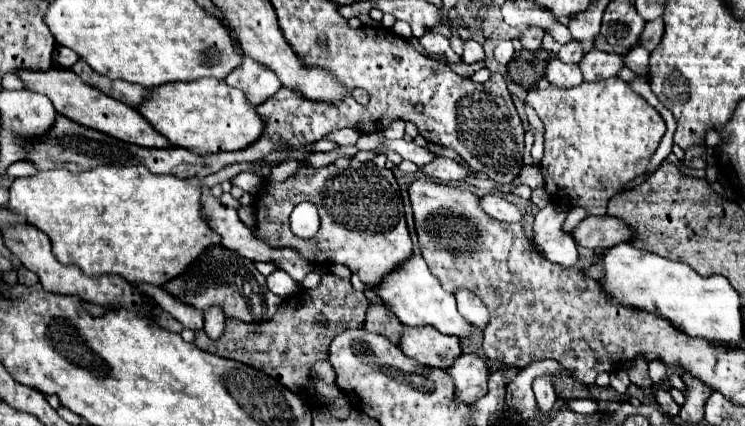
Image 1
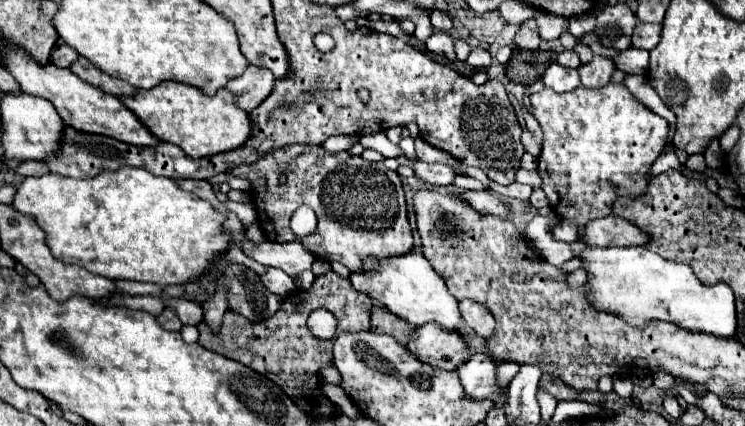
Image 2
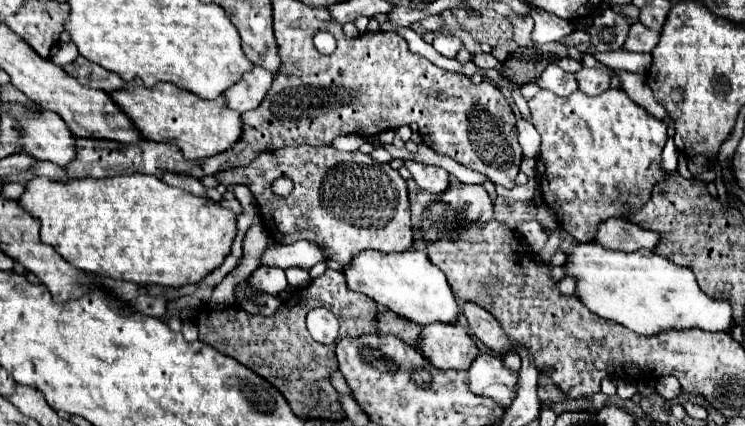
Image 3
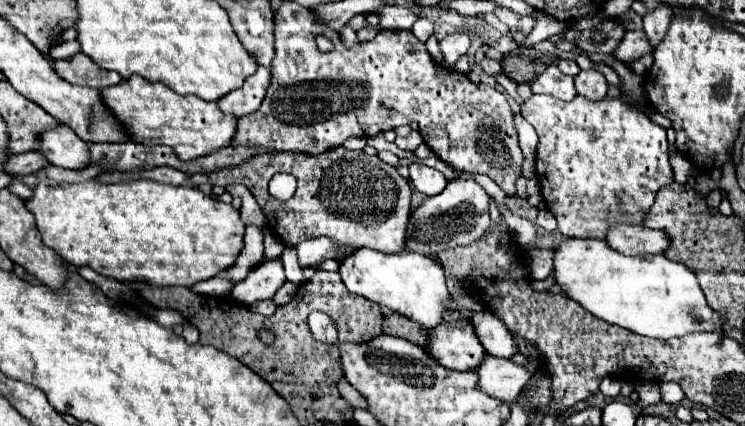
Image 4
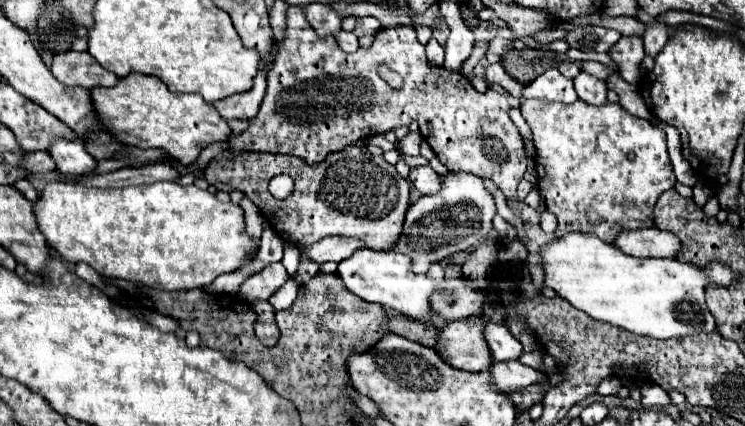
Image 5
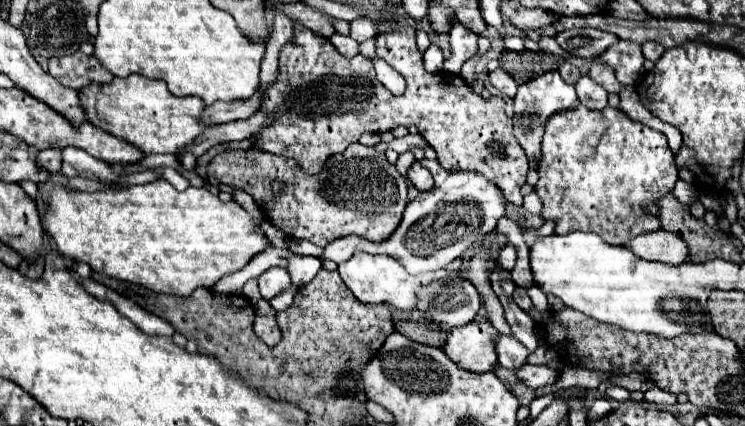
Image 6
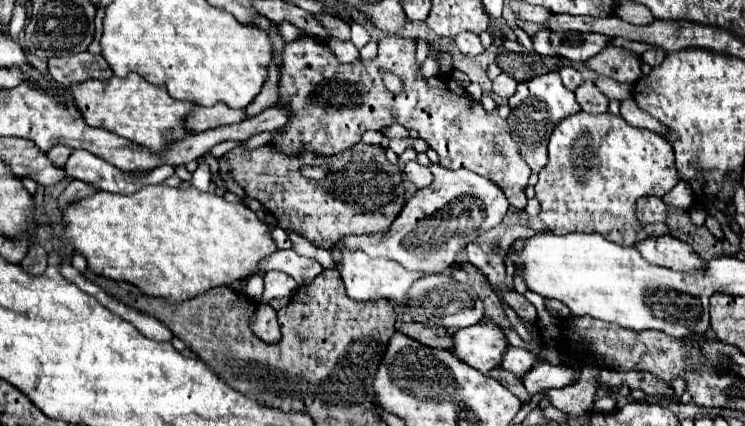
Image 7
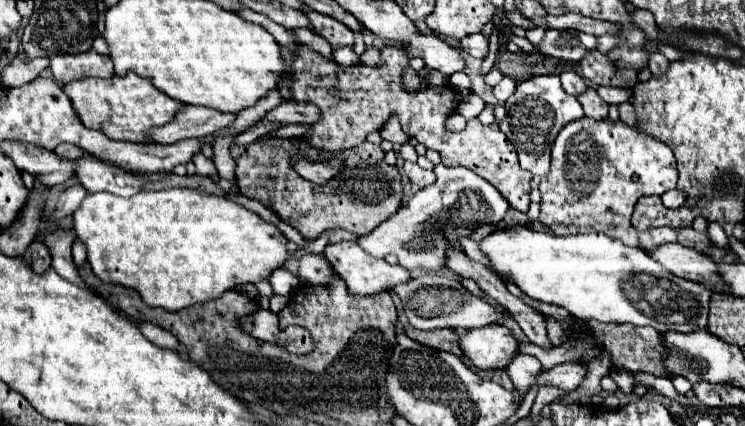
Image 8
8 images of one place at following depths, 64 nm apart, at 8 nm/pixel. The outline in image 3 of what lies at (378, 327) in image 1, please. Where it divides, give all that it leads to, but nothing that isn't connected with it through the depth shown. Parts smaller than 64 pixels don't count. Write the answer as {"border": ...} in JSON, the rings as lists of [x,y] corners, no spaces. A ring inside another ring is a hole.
{"border":[[[390,310],[378,312],[376,322],[378,322],[378,332],[380,334],[392,334],[392,336],[404,340],[410,346],[416,344],[418,336],[420,336],[420,330],[422,330],[422,326],[418,326],[418,324],[390,312]]]}

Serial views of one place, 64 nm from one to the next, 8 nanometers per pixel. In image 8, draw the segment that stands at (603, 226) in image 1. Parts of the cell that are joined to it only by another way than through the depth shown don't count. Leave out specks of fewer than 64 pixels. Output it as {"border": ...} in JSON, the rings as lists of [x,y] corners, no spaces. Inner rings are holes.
{"border":[[[668,242],[668,244],[662,244],[662,248],[652,248],[646,252],[652,260],[662,264],[668,272],[682,276],[686,280],[716,286],[720,292],[726,292],[724,282],[718,276],[718,270],[716,270],[712,258],[708,258],[688,246],[676,244],[676,242]]]}

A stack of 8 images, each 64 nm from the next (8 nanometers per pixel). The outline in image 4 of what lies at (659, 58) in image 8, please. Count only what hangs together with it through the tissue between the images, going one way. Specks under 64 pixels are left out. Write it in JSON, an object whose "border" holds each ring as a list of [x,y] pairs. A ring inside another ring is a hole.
{"border":[[[658,4],[652,12],[644,14],[642,24],[644,24],[644,32],[646,32],[648,40],[652,42],[652,46],[656,46],[664,38],[668,24],[670,24],[670,18],[672,18],[672,12],[674,12],[672,6]]]}

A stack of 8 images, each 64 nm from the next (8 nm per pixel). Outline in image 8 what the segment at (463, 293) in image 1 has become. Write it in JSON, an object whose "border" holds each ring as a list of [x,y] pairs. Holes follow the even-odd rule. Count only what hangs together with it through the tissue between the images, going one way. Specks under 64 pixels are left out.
{"border":[[[518,352],[518,354],[510,360],[510,364],[506,366],[506,372],[510,374],[510,378],[512,378],[514,386],[516,386],[516,392],[514,392],[516,402],[522,402],[524,394],[526,394],[528,388],[534,384],[534,378],[542,372],[542,364],[538,362],[538,358]]]}

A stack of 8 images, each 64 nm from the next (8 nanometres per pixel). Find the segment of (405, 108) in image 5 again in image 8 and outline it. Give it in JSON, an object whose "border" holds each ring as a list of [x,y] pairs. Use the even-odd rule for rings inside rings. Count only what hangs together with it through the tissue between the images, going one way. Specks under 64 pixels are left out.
{"border":[[[298,44],[298,50],[292,52],[288,74],[292,102],[314,104],[320,108],[320,120],[308,126],[308,132],[302,136],[302,140],[320,150],[340,152],[364,142],[368,132],[380,130],[388,122],[390,114],[396,114],[402,130],[408,136],[416,136],[416,140],[426,148],[436,150],[442,156],[442,164],[470,168],[496,186],[512,208],[526,212],[530,206],[528,194],[532,172],[520,168],[516,148],[512,148],[512,142],[500,132],[500,122],[494,120],[490,126],[484,126],[478,118],[472,118],[462,132],[448,130],[446,120],[460,106],[460,94],[456,88],[452,88],[452,84],[442,84],[410,92],[402,82],[404,68],[410,68],[408,50],[400,44],[388,44],[380,50],[380,58],[380,66],[340,66],[338,62],[314,52],[310,46]]]}

